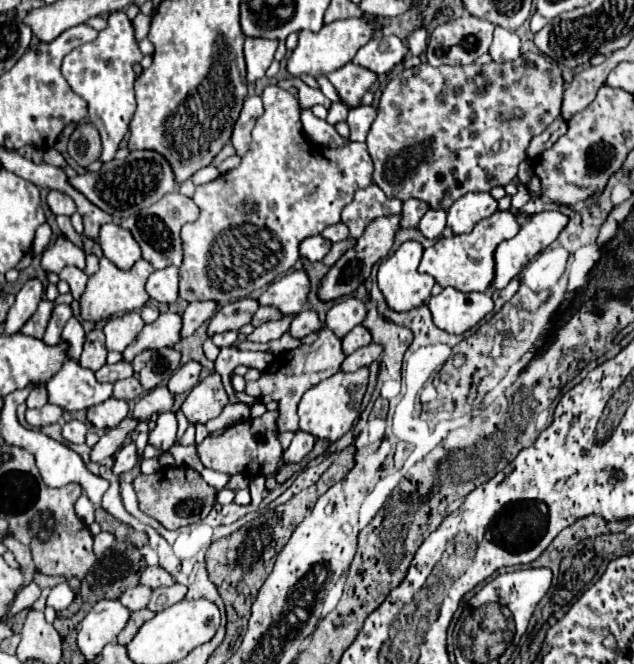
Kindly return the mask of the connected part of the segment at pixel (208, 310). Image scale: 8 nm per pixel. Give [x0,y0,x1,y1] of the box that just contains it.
[182,300,218,336]

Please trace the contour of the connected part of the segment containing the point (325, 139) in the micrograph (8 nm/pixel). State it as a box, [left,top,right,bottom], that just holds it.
[300,108,348,148]

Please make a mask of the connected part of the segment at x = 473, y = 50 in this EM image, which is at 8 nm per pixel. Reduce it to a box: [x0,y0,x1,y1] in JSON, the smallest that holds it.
[428,16,494,66]

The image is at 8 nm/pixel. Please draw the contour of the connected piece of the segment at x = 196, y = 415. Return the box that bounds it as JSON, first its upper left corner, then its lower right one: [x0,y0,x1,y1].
[181,372,228,426]

